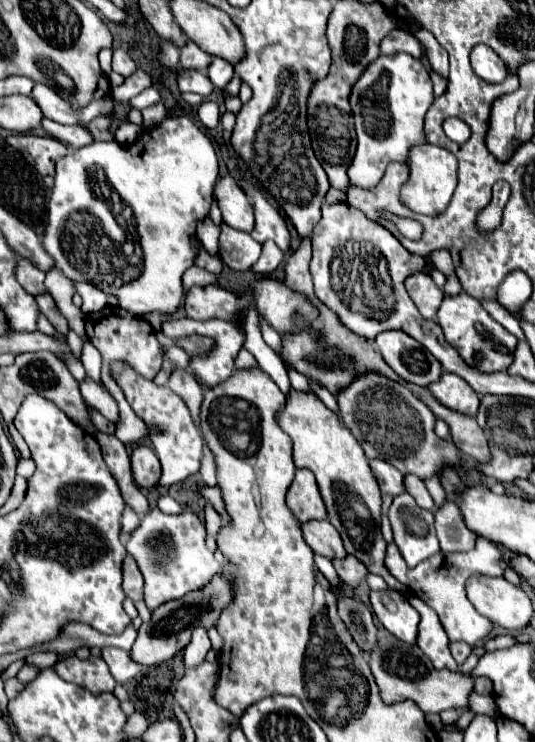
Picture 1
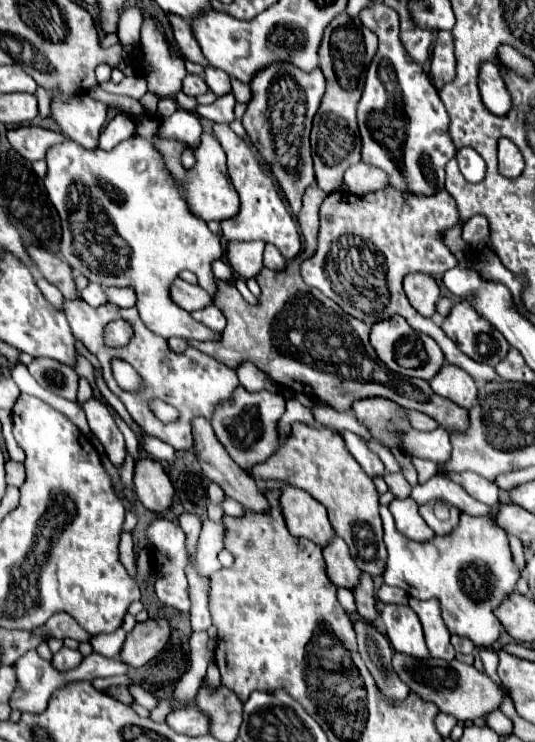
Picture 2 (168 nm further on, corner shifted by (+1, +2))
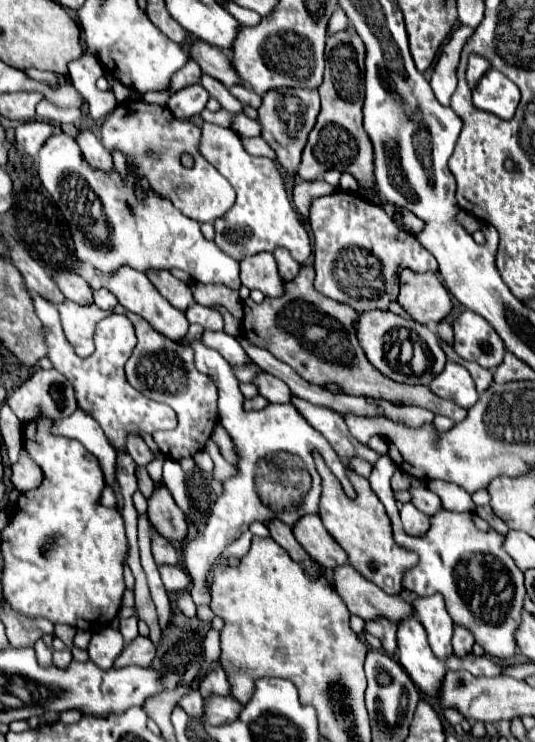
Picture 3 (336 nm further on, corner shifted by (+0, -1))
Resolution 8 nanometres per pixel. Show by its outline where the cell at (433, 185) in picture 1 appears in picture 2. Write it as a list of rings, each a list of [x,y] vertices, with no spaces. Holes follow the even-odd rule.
[[[384,189],[364,197],[336,191],[330,193],[320,207],[316,255],[306,259],[300,269],[304,283],[320,289],[348,315],[364,321],[366,325],[374,325],[376,321],[392,315],[402,315],[412,329],[430,335],[440,345],[448,363],[464,369],[476,381],[498,381],[492,367],[468,359],[468,355],[464,355],[452,339],[432,323],[432,319],[422,317],[412,309],[402,289],[402,279],[408,273],[422,271],[438,275],[458,263],[450,249],[440,241],[440,233],[456,225],[458,219],[456,203],[448,191],[440,191],[432,197],[412,197],[412,201],[402,201],[402,193],[396,189]]]

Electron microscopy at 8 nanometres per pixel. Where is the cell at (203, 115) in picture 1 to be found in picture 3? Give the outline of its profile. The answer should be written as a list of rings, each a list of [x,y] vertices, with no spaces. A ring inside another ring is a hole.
[[[205,122],[201,132],[201,154],[205,154],[205,158],[231,182],[237,194],[235,206],[223,218],[215,220],[215,244],[235,260],[257,252],[273,252],[283,246],[299,264],[305,264],[311,254],[311,242],[299,214],[287,198],[285,182],[277,164],[269,158],[247,154],[241,146],[239,134],[231,128]]]

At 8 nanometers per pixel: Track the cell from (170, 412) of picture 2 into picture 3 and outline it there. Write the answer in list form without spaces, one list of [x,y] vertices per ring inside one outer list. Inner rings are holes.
[[[31,292],[31,300],[35,306],[35,314],[43,324],[41,334],[47,344],[47,358],[53,362],[53,368],[59,370],[75,386],[79,408],[83,408],[87,414],[91,414],[99,422],[111,446],[125,450],[127,432],[153,434],[155,430],[171,430],[177,426],[177,414],[169,410],[169,406],[153,402],[151,398],[145,398],[125,380],[123,366],[133,354],[133,348],[137,344],[135,328],[127,316],[111,314],[100,321],[96,325],[94,334],[95,352],[87,358],[79,358],[73,346],[69,344],[69,340],[65,338],[57,306],[33,292]]]

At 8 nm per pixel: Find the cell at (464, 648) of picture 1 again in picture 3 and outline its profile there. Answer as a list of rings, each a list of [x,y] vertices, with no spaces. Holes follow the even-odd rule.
[[[455,626],[455,634],[453,634],[453,650],[457,656],[467,656],[473,650],[473,636],[467,628]]]

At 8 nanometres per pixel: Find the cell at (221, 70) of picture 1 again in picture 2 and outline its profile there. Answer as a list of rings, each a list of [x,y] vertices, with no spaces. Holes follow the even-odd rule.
[[[206,67],[204,81],[206,81],[206,85],[210,87],[210,91],[214,91],[218,97],[230,93],[230,77],[228,77],[224,71],[220,71],[220,69]]]

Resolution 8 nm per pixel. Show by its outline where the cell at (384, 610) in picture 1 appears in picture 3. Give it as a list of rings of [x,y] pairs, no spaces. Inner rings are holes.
[[[413,614],[397,626],[397,656],[399,664],[419,686],[419,690],[427,696],[437,696],[437,686],[441,686],[441,678],[447,668],[431,652],[427,632]]]

